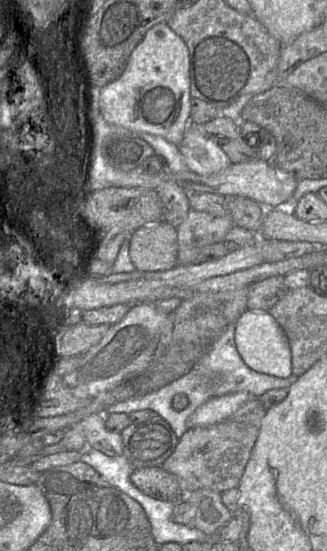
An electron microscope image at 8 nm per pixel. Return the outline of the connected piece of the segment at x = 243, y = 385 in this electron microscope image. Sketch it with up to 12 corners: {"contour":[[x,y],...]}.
{"contour":[[229,324],[188,373],[103,415],[153,410],[179,439],[211,398],[288,389],[250,369]]}

